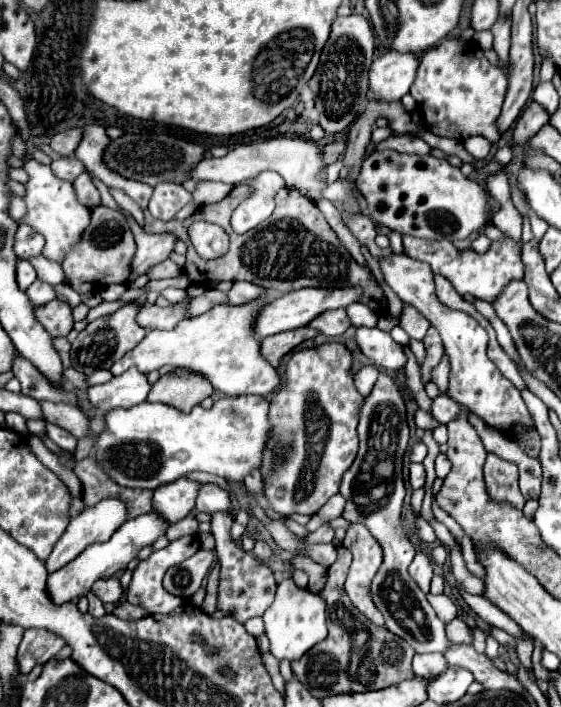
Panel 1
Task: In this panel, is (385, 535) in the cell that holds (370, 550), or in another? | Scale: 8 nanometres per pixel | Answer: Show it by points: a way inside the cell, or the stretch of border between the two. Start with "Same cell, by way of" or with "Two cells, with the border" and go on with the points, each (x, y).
Two cells, with the border (352, 523), (363, 523), (367, 530), (375, 537), (375, 540), (379, 542), (383, 551), (381, 567), (370, 585), (370, 595), (375, 605)

